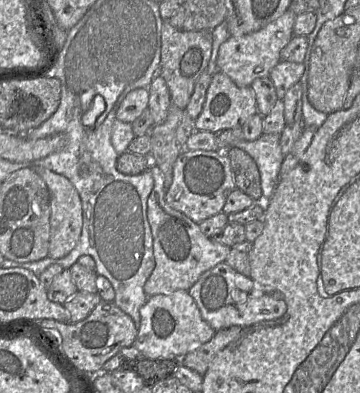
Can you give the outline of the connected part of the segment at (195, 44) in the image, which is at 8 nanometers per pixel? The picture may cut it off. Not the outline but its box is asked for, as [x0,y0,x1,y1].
[158,20,213,109]

